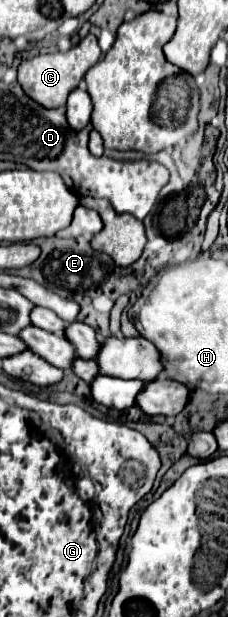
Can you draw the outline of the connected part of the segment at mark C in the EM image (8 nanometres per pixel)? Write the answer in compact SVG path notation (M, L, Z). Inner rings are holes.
M87 34L77 46L73 46L69 52L53 52L53 54L39 54L31 60L25 60L19 64L19 74L17 80L21 84L21 88L29 94L29 98L33 98L35 102L39 102L41 106L63 106L67 102L67 96L71 90L77 88L79 80L85 76L85 72L99 60L101 56L101 48L97 44L97 38L93 34Z

